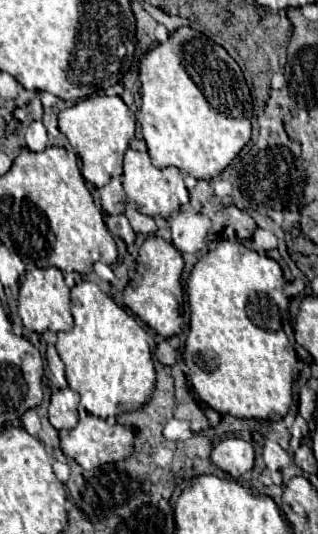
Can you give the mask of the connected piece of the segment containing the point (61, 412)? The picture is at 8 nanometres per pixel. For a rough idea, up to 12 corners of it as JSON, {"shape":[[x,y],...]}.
{"shape":[[53,390],[49,422],[57,430],[77,424],[79,394]]}

